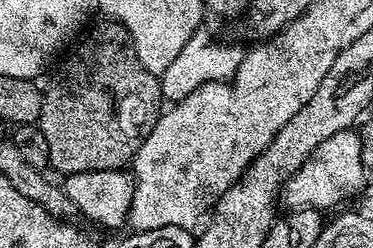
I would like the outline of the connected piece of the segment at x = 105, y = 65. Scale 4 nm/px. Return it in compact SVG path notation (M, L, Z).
M104 21L66 60L61 78L43 90L39 125L47 139L50 167L61 176L128 167L163 113L160 77L139 64L125 25Z

